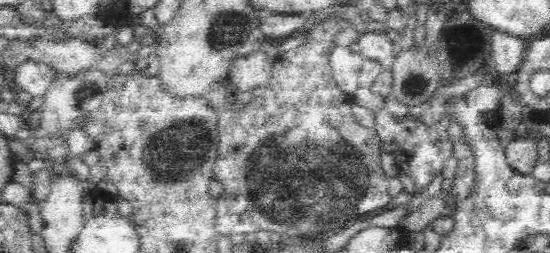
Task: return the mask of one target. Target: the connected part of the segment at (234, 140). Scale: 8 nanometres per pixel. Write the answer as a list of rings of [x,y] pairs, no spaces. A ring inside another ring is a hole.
[[[342,18],[327,19],[311,29],[311,37],[307,41],[292,50],[282,53],[272,64],[271,75],[267,83],[261,88],[254,89],[252,98],[243,106],[243,111],[239,113],[223,113],[218,122],[218,154],[213,167],[213,178],[223,185],[223,191],[216,198],[216,213],[213,223],[213,233],[219,237],[230,235],[245,235],[251,232],[267,231],[272,236],[284,237],[285,235],[307,235],[313,230],[315,233],[326,232],[329,235],[339,233],[345,227],[351,227],[359,221],[361,215],[373,213],[377,209],[388,209],[392,201],[391,194],[388,192],[388,179],[385,177],[380,165],[379,148],[380,139],[375,129],[363,127],[355,121],[350,109],[350,94],[339,90],[333,81],[330,70],[330,55],[336,46],[335,40],[338,34],[347,27],[354,27]]]

